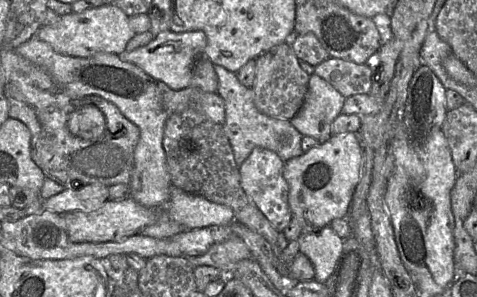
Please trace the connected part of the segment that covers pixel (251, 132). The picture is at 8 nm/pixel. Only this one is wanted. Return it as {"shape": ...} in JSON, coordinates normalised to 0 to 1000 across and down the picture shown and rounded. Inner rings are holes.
{"shape":[[[449,219],[449,232],[457,256],[455,313],[472,340],[474,394],[468,428],[486,492],[499,562],[537,495],[574,508],[595,545],[637,519],[631,498],[635,455],[610,421],[606,404],[572,397],[547,380],[535,357],[530,300],[505,283],[495,246],[461,219]],[[591,455],[606,461],[604,481],[589,481],[587,458]]]}

